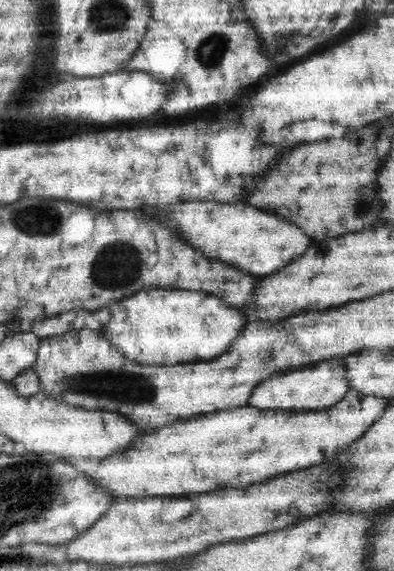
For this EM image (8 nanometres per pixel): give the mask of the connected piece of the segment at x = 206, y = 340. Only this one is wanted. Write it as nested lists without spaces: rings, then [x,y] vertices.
[[[149,289],[135,293],[133,297],[125,297],[117,302],[101,307],[97,311],[85,309],[71,310],[53,317],[32,323],[32,332],[40,338],[56,336],[68,331],[79,331],[85,327],[101,332],[101,335],[115,347],[118,347],[127,359],[139,365],[175,365],[191,362],[209,361],[231,347],[231,343],[239,337],[241,327],[245,325],[245,317],[239,308],[229,306],[227,302],[219,299],[215,294],[204,291],[189,291],[183,289]]]

